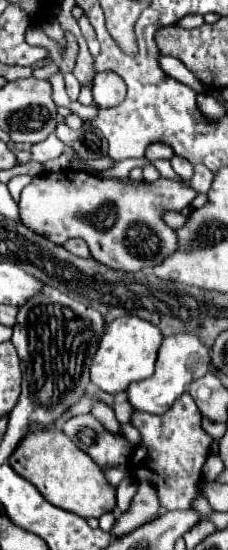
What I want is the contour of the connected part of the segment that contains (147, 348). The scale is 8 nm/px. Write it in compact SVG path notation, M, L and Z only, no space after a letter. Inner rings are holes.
M119 317L111 321L105 327L97 353L91 361L91 383L105 393L121 393L129 383L151 377L161 339L159 329L139 317Z

